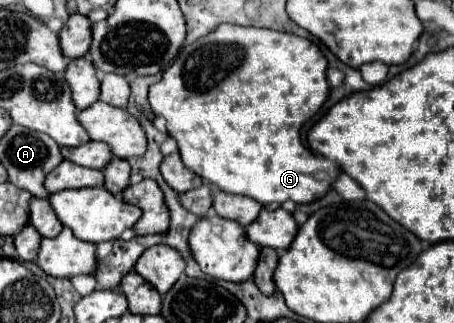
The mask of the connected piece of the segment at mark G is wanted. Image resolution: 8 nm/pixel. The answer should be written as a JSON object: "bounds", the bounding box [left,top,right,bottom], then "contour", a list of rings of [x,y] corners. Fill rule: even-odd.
{"bounds":[148,23,338,205],"contour":[[[222,23],[214,31],[210,31],[204,39],[198,39],[190,47],[184,45],[178,51],[178,55],[172,61],[172,65],[162,73],[162,79],[148,89],[148,103],[150,103],[152,113],[156,117],[164,117],[166,119],[166,131],[168,131],[168,135],[172,139],[176,139],[182,163],[190,171],[194,171],[198,177],[202,177],[204,181],[216,185],[224,193],[248,195],[248,197],[256,199],[262,205],[268,205],[268,203],[274,203],[274,201],[276,203],[294,201],[296,205],[304,205],[304,203],[312,203],[314,199],[326,195],[326,191],[332,187],[334,179],[338,177],[338,165],[334,161],[328,161],[326,157],[310,153],[310,149],[306,149],[302,145],[302,141],[300,141],[300,127],[310,117],[314,117],[318,113],[318,109],[324,105],[324,101],[328,99],[330,87],[328,87],[328,81],[326,81],[326,69],[328,69],[328,61],[322,55],[320,47],[310,43],[308,39],[302,39],[302,37],[296,37],[296,35],[288,35],[288,33],[282,33],[282,31],[272,31],[272,29],[258,29],[258,27],[242,27],[242,25]],[[320,171],[324,173],[324,179],[316,177]]]}

